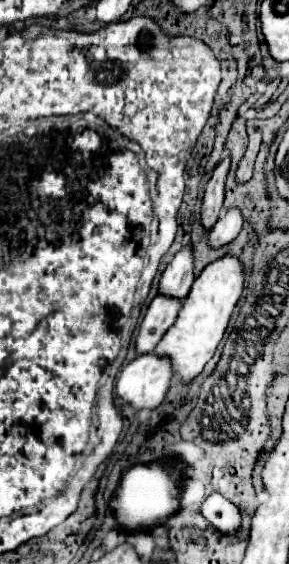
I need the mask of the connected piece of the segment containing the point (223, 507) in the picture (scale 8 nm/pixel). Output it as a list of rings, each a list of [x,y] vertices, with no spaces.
[[[212,492],[204,500],[200,512],[202,512],[202,516],[210,524],[214,524],[222,532],[234,532],[242,524],[242,518],[240,518],[238,508],[230,500],[226,500],[222,494],[218,494],[218,492]]]

